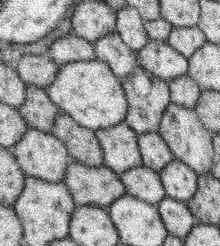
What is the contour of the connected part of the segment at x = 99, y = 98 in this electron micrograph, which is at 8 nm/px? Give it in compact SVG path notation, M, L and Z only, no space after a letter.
M97 57L93 61L73 61L59 66L55 82L46 89L49 99L69 114L83 127L109 129L121 123L127 115L127 98L122 87L122 80L117 78L109 68L109 64Z

